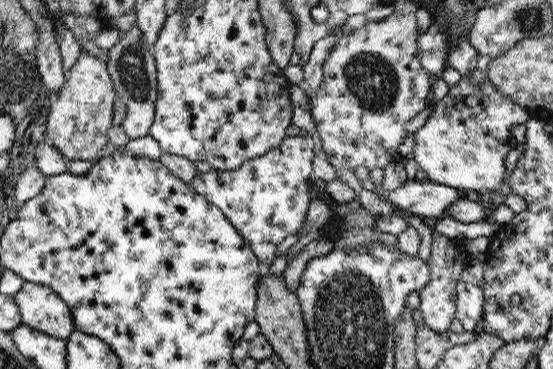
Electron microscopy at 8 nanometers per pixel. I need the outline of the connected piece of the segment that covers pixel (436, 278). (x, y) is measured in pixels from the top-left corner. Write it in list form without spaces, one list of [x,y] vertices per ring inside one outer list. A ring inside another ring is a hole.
[[[433,230],[431,253],[428,260],[430,266],[430,281],[419,292],[420,312],[424,318],[424,323],[432,330],[443,333],[452,332],[452,324],[456,324],[456,287],[462,272],[468,265],[478,262],[473,259],[468,252],[464,252],[464,239],[452,239],[442,236],[440,232]]]

